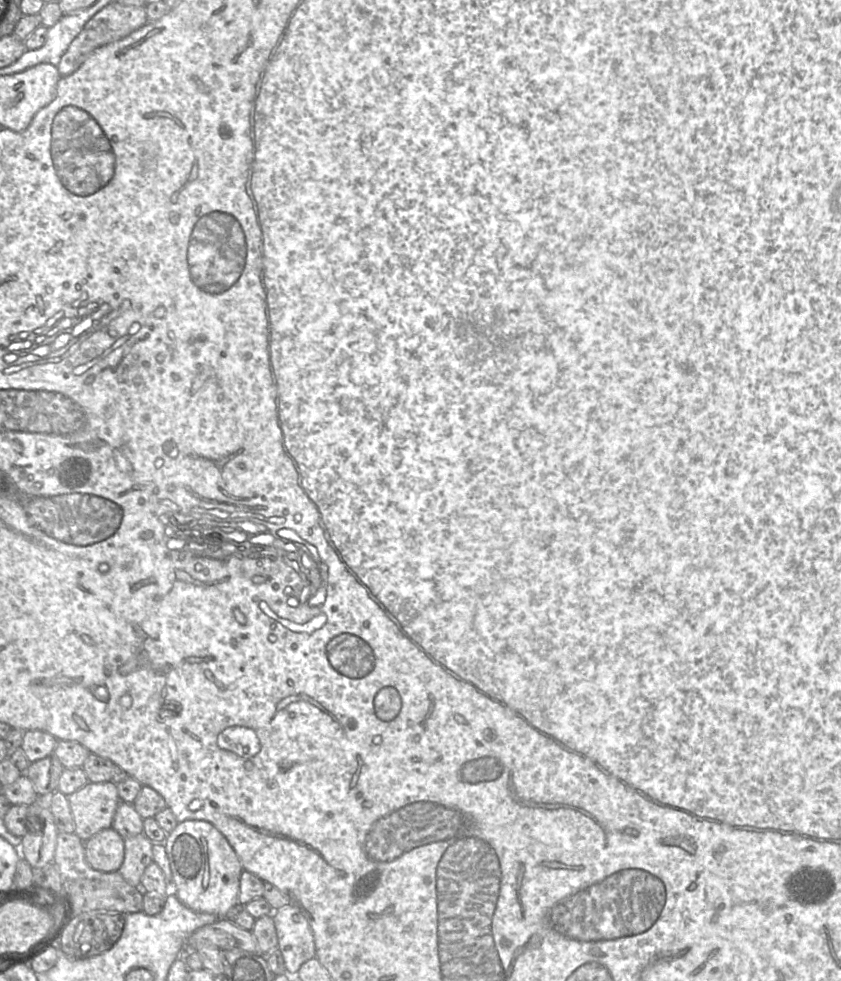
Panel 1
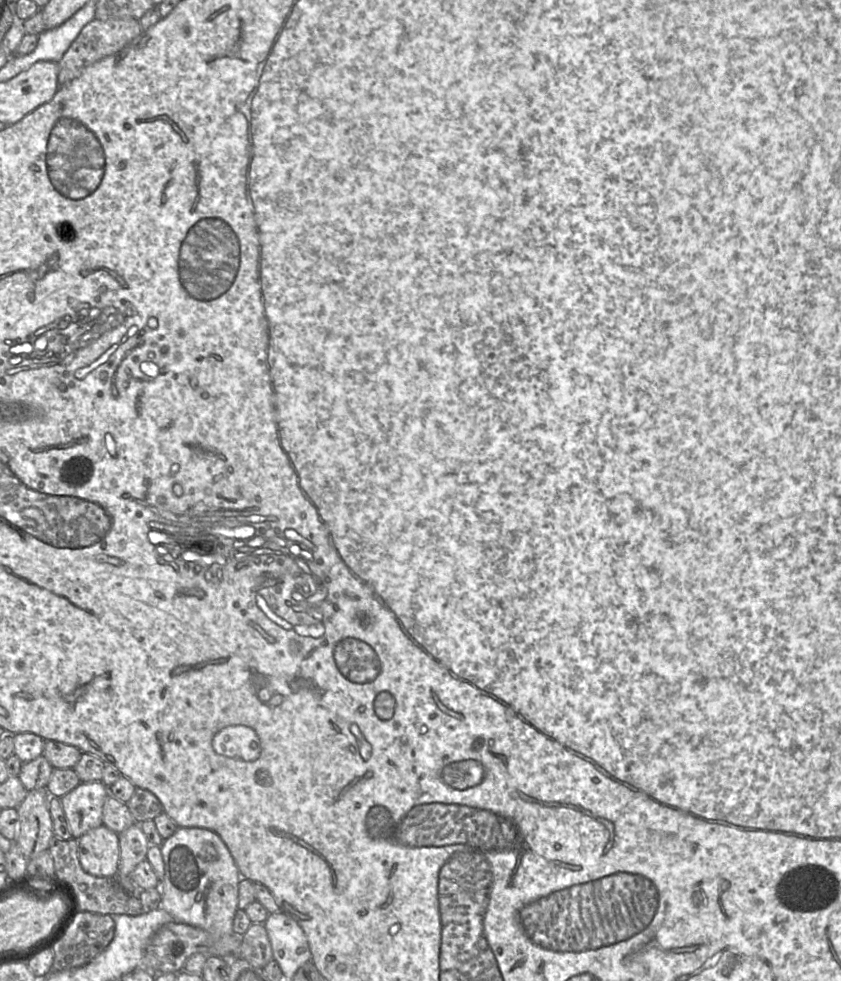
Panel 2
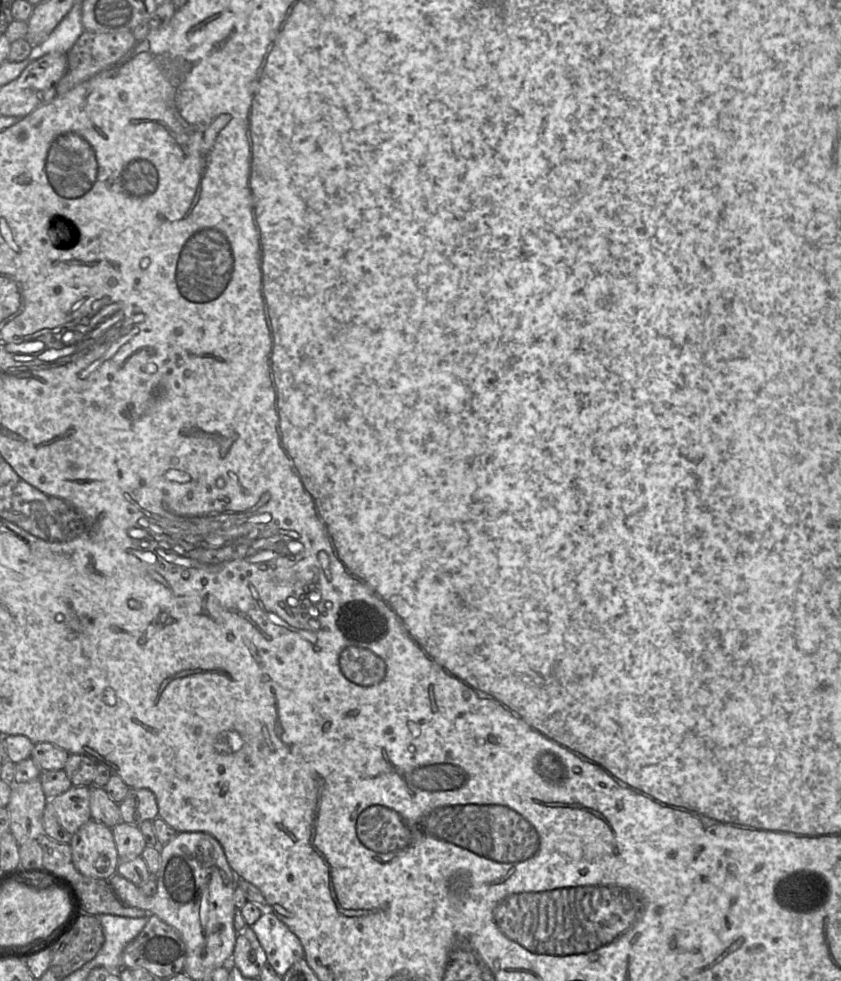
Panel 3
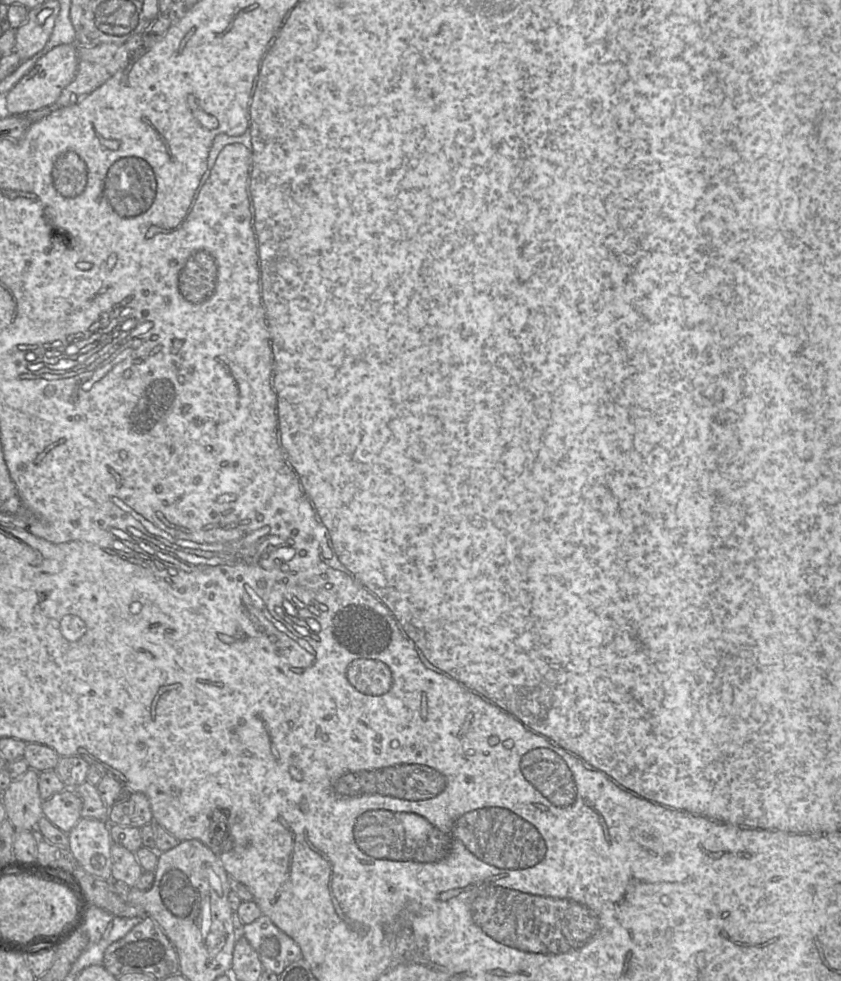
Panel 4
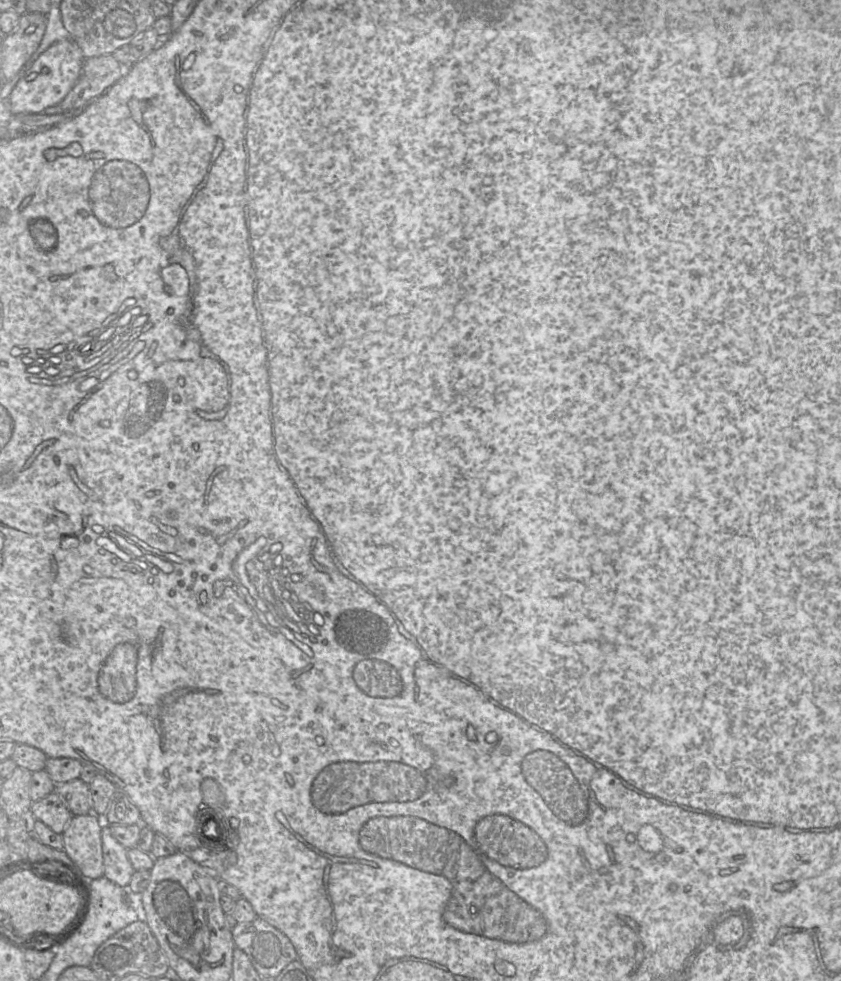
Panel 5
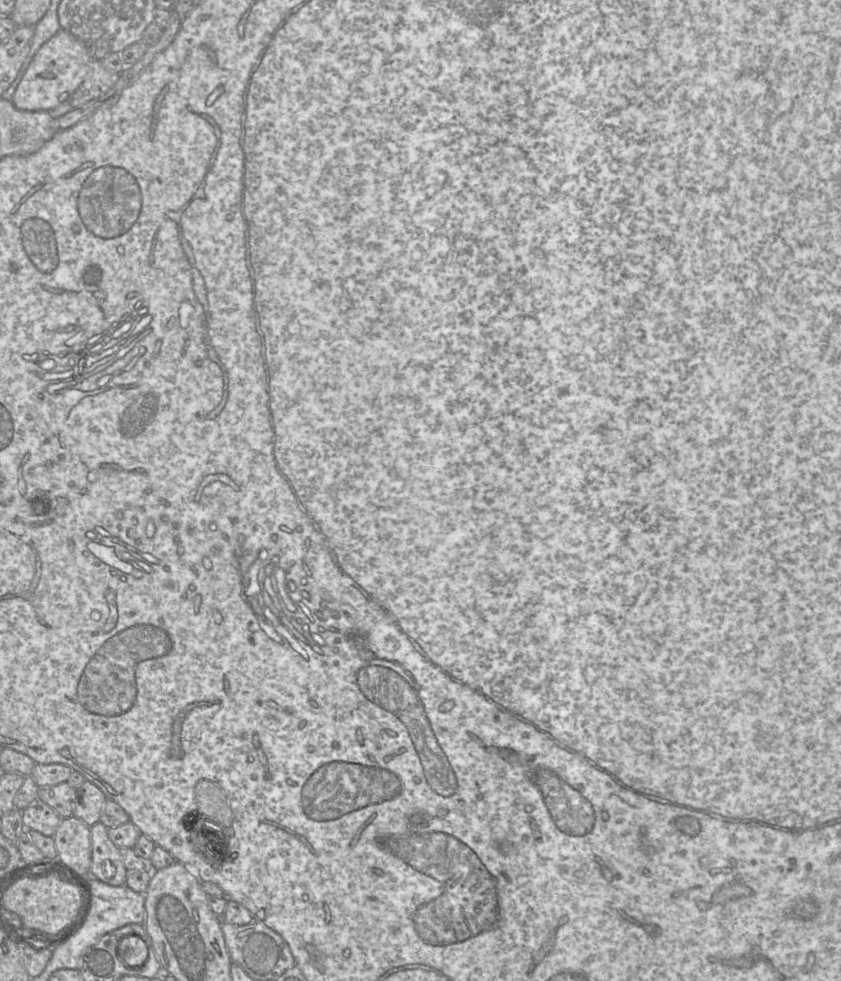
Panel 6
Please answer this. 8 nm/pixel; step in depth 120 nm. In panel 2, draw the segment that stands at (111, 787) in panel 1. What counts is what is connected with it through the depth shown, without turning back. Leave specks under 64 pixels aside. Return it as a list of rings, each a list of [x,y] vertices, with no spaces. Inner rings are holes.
[[[102,781],[80,782],[60,798],[72,838],[103,825],[102,810],[109,787]]]

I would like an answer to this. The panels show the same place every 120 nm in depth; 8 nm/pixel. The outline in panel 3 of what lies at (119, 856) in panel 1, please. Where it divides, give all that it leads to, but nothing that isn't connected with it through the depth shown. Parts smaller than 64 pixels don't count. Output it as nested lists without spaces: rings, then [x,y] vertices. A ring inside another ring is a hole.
[[[90,819],[72,835],[70,841],[72,859],[82,874],[109,879],[117,873],[119,855],[112,829]]]

